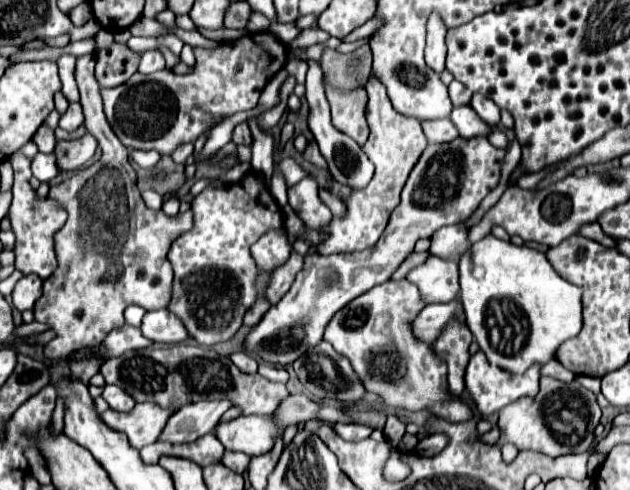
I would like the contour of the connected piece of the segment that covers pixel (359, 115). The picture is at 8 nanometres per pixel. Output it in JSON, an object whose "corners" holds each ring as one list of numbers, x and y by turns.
{"corners":[[326,86,326,96,332,106,332,124,362,146,370,134,366,122,366,92,362,88,352,92,338,92]]}

